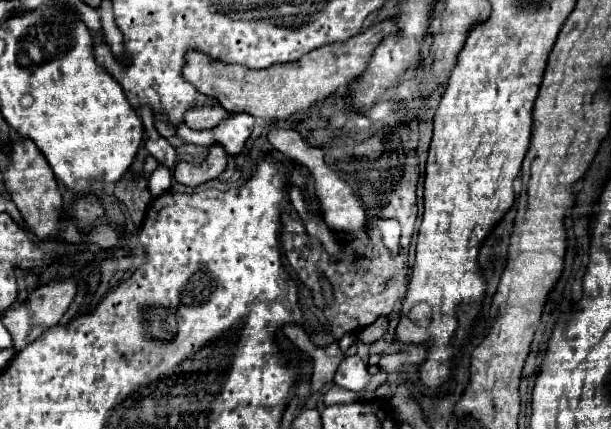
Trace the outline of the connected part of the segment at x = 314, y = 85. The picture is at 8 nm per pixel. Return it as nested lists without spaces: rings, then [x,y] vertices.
[[[388,19],[348,39],[348,43],[324,45],[306,53],[298,61],[272,65],[262,71],[252,71],[240,65],[222,65],[218,61],[210,61],[204,53],[190,51],[186,55],[184,79],[200,93],[216,97],[220,105],[232,113],[248,113],[260,119],[288,119],[298,111],[306,111],[314,101],[328,97],[338,87],[346,87],[352,79],[360,77],[378,43],[392,33],[396,33],[396,25]]]

